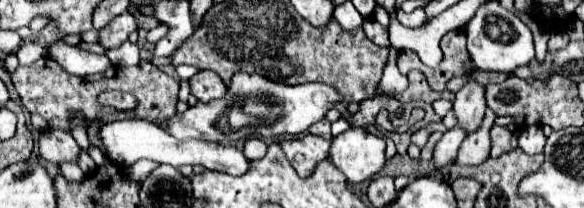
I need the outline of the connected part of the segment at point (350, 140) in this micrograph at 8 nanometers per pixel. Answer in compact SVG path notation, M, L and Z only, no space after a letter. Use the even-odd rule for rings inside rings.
M350 127L332 139L330 159L346 175L348 183L362 183L384 169L386 143L364 129Z

